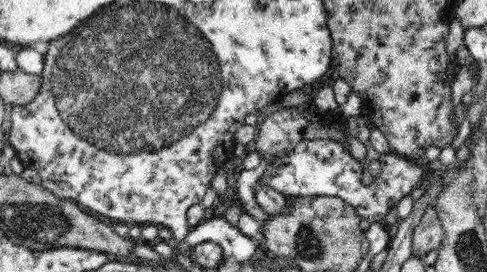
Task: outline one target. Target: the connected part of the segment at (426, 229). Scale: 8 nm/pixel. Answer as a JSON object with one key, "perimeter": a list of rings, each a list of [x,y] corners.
{"perimeter":[[[434,205],[425,208],[420,224],[413,230],[412,254],[425,256],[431,250],[437,250],[444,240],[444,229]]]}

